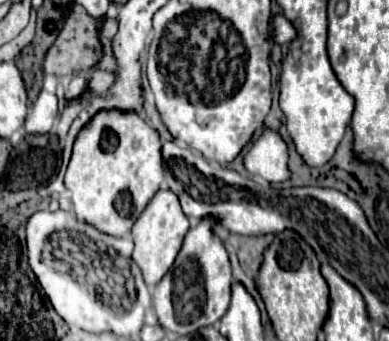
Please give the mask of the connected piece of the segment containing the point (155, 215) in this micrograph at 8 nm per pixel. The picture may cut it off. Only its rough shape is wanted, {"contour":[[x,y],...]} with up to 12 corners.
{"contour":[[157,191],[131,229],[147,285],[171,269],[189,227],[177,195]]}

